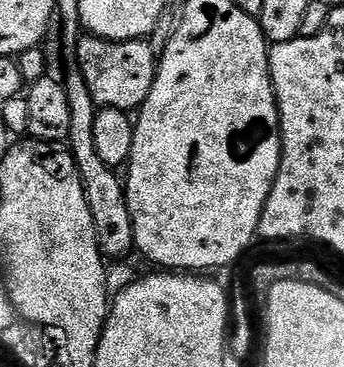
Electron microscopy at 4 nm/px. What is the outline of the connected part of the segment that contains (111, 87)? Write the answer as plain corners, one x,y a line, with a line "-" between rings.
82,36
78,40
76,68
92,92
92,100
100,108
116,108
127,112
137,111
152,92
158,71
158,58
149,41
137,38
127,42
109,42
106,38

